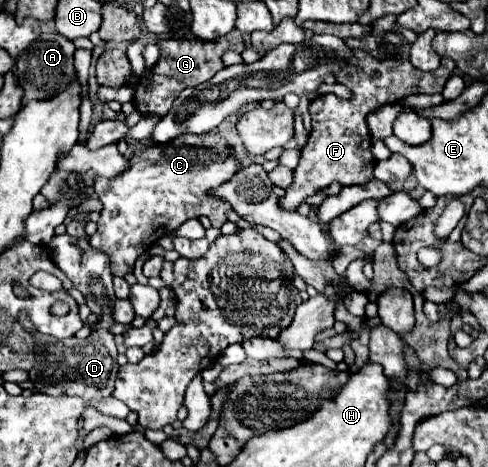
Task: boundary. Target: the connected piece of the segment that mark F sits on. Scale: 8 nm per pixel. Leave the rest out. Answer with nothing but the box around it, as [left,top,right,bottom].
[279,51,455,211]

